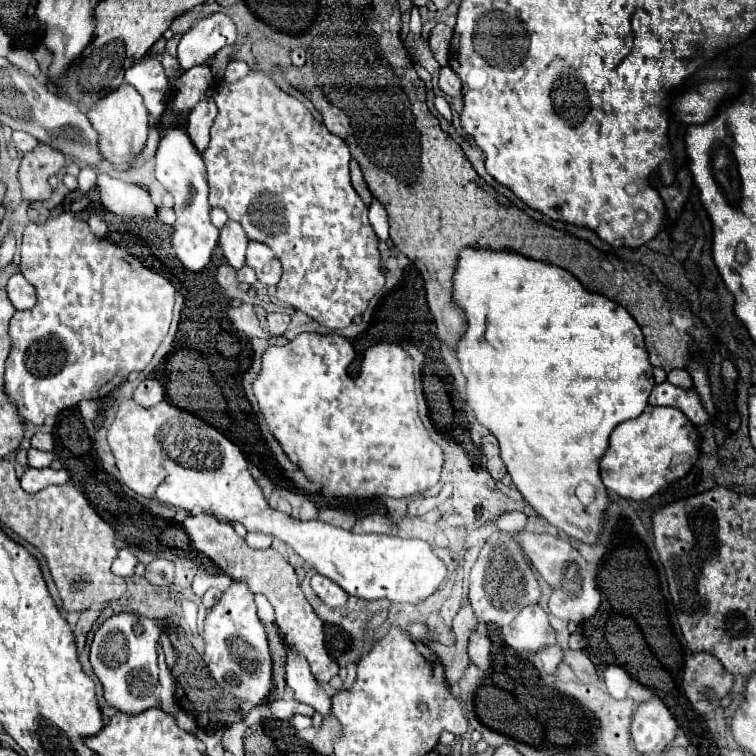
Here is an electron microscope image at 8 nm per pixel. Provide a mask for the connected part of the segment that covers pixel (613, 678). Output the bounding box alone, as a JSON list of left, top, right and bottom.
[603,666,631,700]

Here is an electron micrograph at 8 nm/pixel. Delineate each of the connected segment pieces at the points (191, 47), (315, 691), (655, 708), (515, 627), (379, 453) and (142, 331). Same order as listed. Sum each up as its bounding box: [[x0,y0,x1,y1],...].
[[177,12,237,70],[285,648,331,718],[631,700,677,754],[505,604,557,652],[253,332,445,502],[3,212,175,426]]

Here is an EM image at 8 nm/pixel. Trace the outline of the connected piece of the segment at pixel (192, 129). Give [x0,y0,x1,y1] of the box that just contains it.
[187,100,217,152]

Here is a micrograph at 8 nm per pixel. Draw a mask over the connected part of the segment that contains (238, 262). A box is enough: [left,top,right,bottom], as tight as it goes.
[219,220,249,268]

